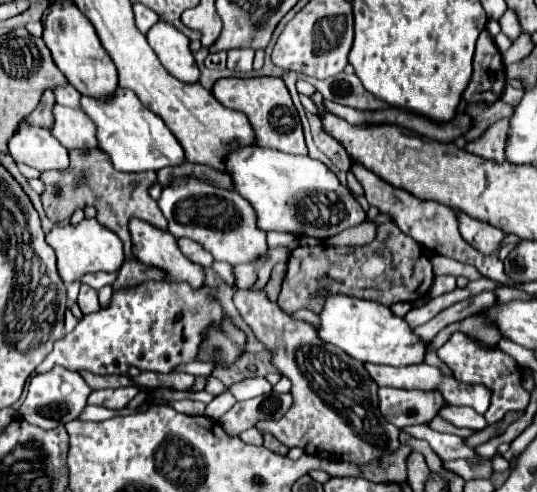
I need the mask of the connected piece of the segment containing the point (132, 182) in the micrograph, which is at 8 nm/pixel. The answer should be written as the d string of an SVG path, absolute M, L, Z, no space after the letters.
M89 150L83 152L83 160L79 164L71 164L63 172L43 172L41 180L45 182L45 192L41 194L43 208L47 212L47 218L53 222L63 222L71 218L75 208L83 208L87 204L93 204L97 208L97 220L111 232L115 232L125 248L125 260L133 258L131 252L131 236L129 236L129 218L139 218L143 222L149 222L151 226L157 226L161 230L167 230L167 220L161 214L159 204L149 196L149 188L157 182L157 176L153 172L145 174L127 174L117 172L101 150Z

